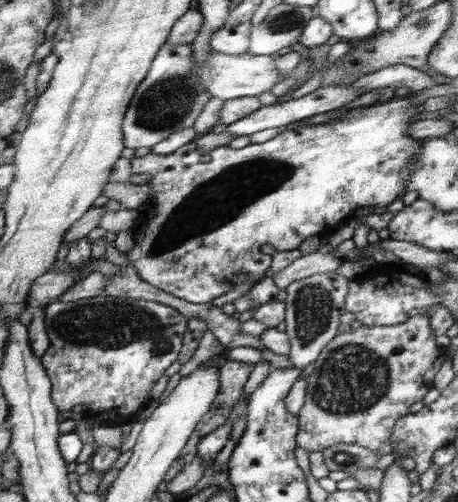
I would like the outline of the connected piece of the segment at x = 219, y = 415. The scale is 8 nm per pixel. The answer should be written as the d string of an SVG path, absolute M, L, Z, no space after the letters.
M227 359L220 366L221 390L218 391L218 396L214 399L213 406L210 407L210 410L201 419L200 425L193 432L192 438L186 443L180 458L170 468L165 478L166 482L170 482L183 470L186 464L193 462L197 458L197 444L202 438L228 422L252 370L253 364L230 359Z

